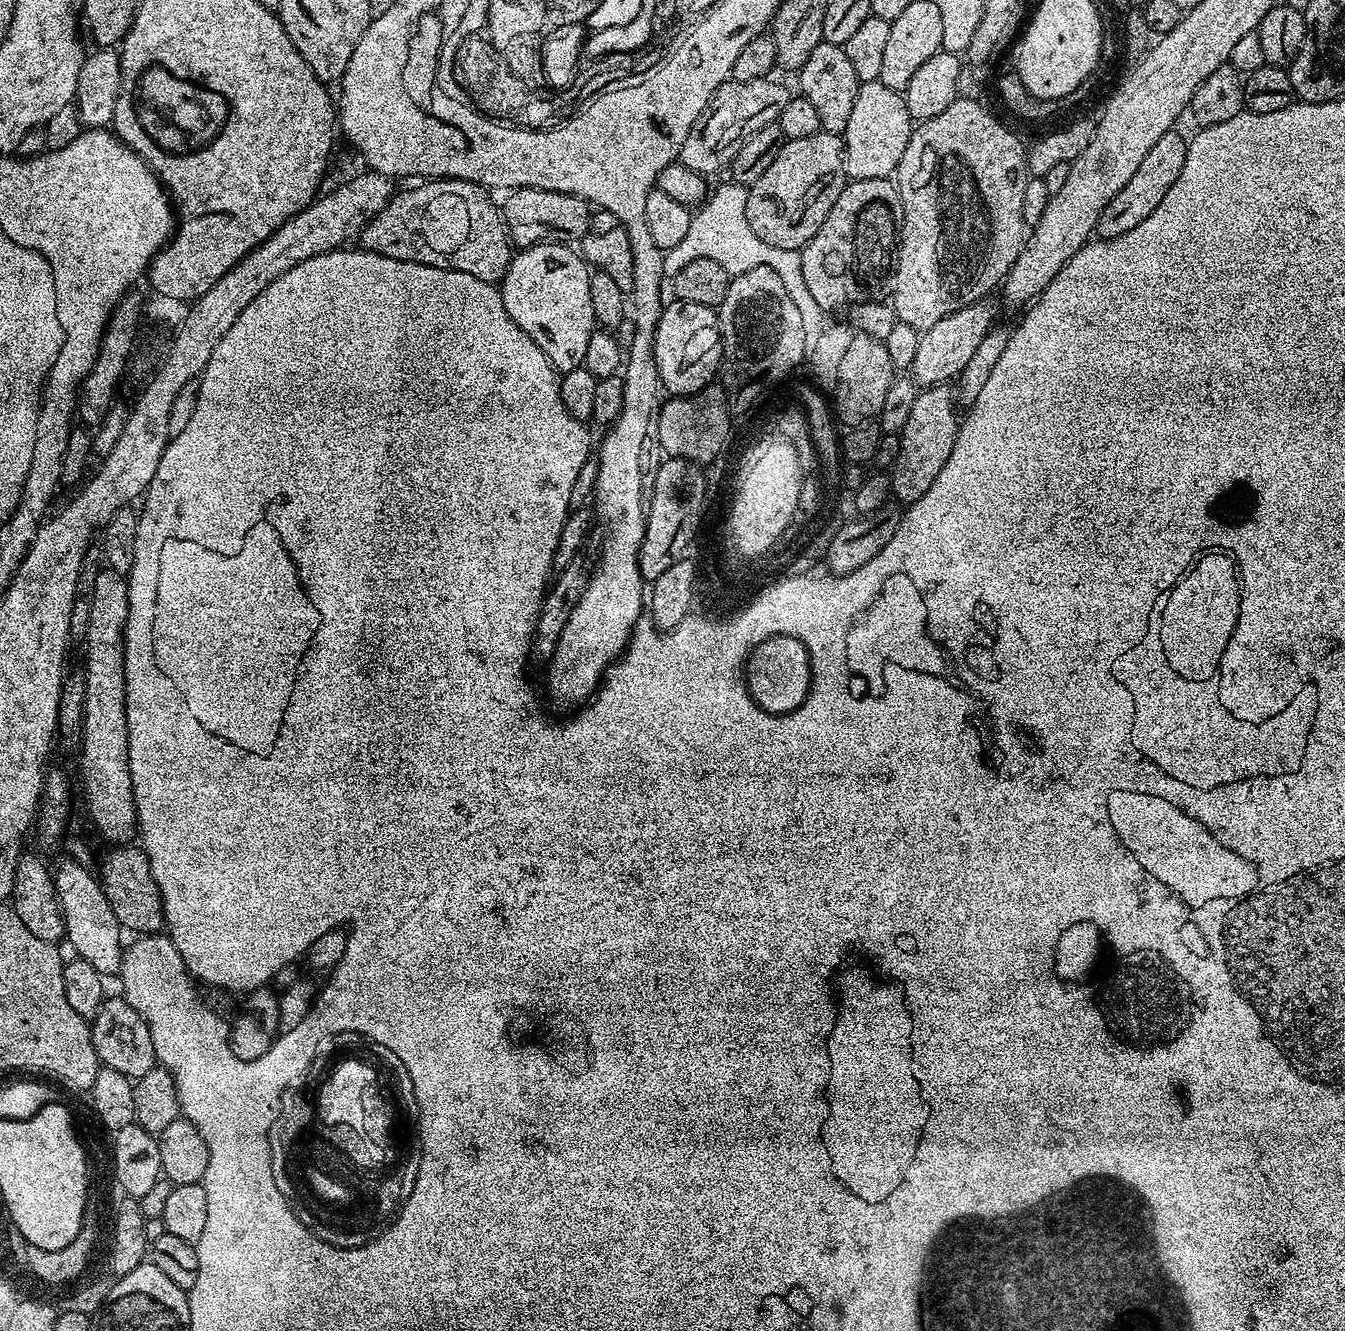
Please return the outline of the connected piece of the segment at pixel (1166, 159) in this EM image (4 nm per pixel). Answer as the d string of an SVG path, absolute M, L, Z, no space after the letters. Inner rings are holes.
M1179 130L1162 134L1162 138L1158 138L1158 142L1154 142L1154 146L1150 146L1146 158L1142 158L1138 170L1134 170L1130 182L1126 182L1126 186L1122 186L1122 190L1118 190L1118 194L1114 194L1114 198L1110 198L1106 210L1102 210L1096 223L1095 235L1106 241L1122 238L1122 234L1134 230L1134 226L1138 226L1138 222L1146 222L1146 218L1150 218L1150 214L1154 214L1154 210L1158 210L1158 202L1162 202L1162 198L1166 198L1170 186L1174 186L1178 174L1182 174L1187 149L1188 140Z

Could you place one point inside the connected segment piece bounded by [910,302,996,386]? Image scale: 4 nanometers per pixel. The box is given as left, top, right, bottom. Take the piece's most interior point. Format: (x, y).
(944, 349)

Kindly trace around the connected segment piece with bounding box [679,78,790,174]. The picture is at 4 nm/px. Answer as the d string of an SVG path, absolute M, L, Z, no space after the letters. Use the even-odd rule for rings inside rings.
M773 78L755 80L754 82L738 82L728 79L708 99L706 110L690 126L690 134L686 134L686 142L682 142L679 163L685 164L691 172L709 174L719 168L727 169L731 165L734 154L742 146L750 134L762 130L762 126L775 124L782 114L782 106L786 106L790 95L778 81Z

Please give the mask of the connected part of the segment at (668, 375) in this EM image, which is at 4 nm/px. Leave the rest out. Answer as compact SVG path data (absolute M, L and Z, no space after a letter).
M673 299L663 305L656 324L652 353L658 366L665 393L672 396L693 396L713 383L722 364L724 340L720 336L720 317L716 308L698 306L698 302Z

